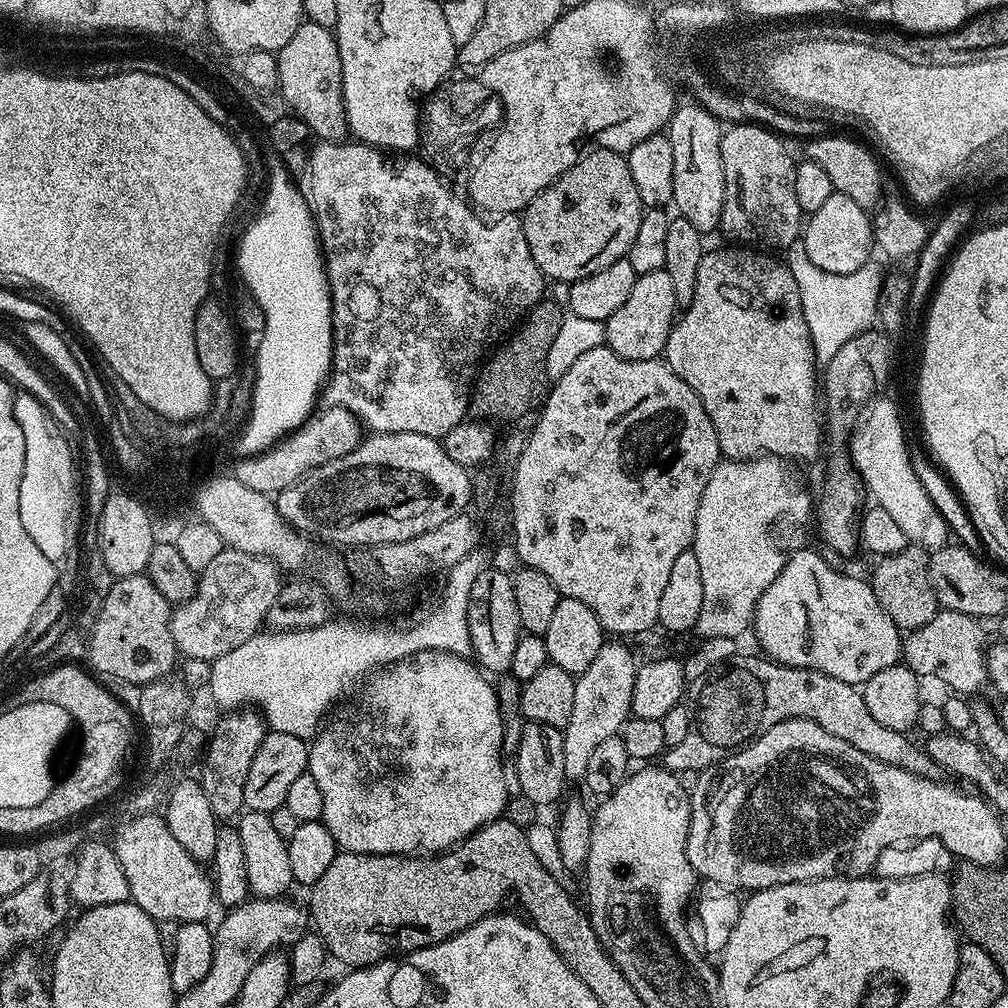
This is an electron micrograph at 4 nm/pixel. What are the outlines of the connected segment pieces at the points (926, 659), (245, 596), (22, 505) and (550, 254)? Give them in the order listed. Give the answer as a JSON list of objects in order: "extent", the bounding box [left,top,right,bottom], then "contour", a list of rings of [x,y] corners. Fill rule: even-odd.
[{"extent":[903,608,989,692],"contour":[[[940,608],[934,618],[926,622],[926,626],[913,628],[903,637],[903,663],[917,676],[933,676],[949,684],[956,692],[978,691],[983,684],[989,683],[984,628],[980,624],[983,623],[977,617],[958,614],[958,610]]]},{"extent":[172,550,282,662],"contour":[[[235,550],[222,551],[210,566],[199,573],[196,594],[184,604],[175,605],[172,614],[172,637],[181,657],[211,662],[230,654],[261,631],[270,606],[282,587],[281,569],[264,556],[251,556]]]},{"extent":[12,390,74,562],"contour":[[[20,390],[15,393],[12,401],[12,413],[22,430],[22,438],[26,438],[26,466],[22,470],[22,486],[18,494],[18,514],[22,514],[22,526],[26,526],[26,534],[30,534],[34,546],[38,546],[38,550],[42,550],[42,554],[46,554],[46,558],[60,562],[73,539],[71,536],[74,518],[68,512],[69,504],[71,504],[68,451],[73,449],[73,445],[64,447],[64,441],[69,438],[65,429],[56,423],[51,412],[46,410],[46,406],[42,406],[42,402],[38,402],[38,398],[34,398],[29,392]]]},{"extent":[523,148,645,281],"contour":[[[609,148],[589,150],[578,163],[570,166],[570,170],[563,172],[553,184],[546,186],[546,190],[539,192],[523,209],[526,246],[530,246],[530,254],[534,254],[538,270],[549,281],[581,280],[627,257],[645,210],[644,203],[638,198],[638,186],[634,186],[634,178],[630,178],[627,159]]]}]

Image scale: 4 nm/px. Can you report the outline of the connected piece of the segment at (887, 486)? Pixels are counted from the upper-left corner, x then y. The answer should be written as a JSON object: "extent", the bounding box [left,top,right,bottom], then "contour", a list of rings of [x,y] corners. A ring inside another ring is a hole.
{"extent":[848,398,950,550],"contour":[[[874,398],[864,406],[862,404],[857,411],[848,439],[850,439],[849,461],[860,476],[867,493],[871,497],[873,494],[875,498],[873,501],[877,507],[886,510],[911,543],[920,544],[929,550],[943,547],[950,538],[948,526],[912,464],[897,406],[888,398]]]}

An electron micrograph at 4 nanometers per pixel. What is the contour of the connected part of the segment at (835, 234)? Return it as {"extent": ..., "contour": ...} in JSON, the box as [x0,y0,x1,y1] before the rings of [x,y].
{"extent":[802,190,873,274],"contour":[[[833,190],[824,205],[807,217],[802,228],[802,243],[810,262],[814,262],[818,270],[826,270],[830,274],[854,274],[854,270],[873,259],[873,217],[865,208],[858,206],[858,202]]]}

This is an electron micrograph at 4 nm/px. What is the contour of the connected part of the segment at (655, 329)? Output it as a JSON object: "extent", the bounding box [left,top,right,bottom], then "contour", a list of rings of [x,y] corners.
{"extent":[604,268,678,360],"contour":[[[663,268],[654,270],[650,274],[642,274],[636,277],[634,290],[630,290],[626,302],[622,302],[622,306],[618,306],[618,310],[614,310],[611,318],[604,321],[604,344],[610,350],[614,350],[614,354],[627,360],[655,360],[663,353],[677,316],[678,305],[674,294],[674,281],[670,279],[670,274],[666,274]]]}

